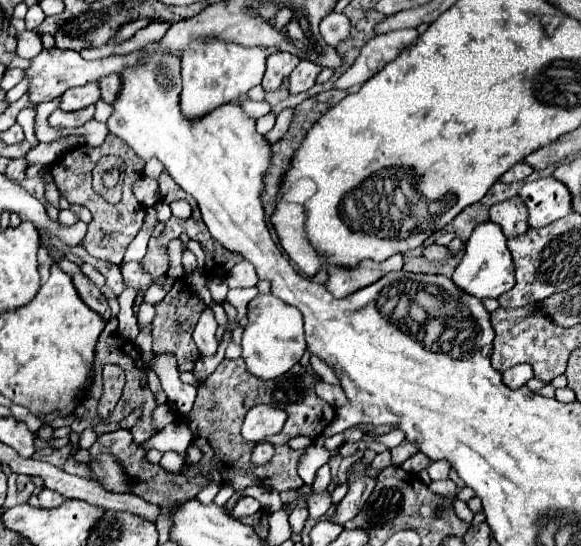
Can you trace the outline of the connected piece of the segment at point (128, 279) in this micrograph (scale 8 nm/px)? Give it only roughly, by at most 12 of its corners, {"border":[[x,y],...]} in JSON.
{"border":[[140,262],[124,264],[124,284],[134,290],[146,290],[152,278]]}

